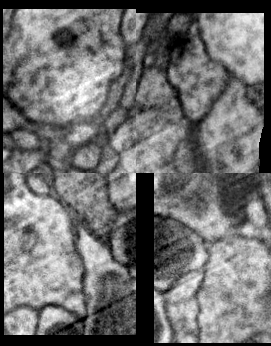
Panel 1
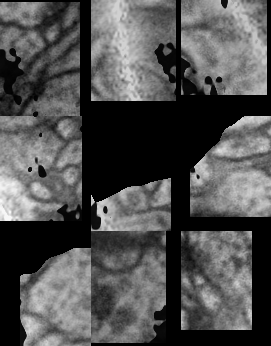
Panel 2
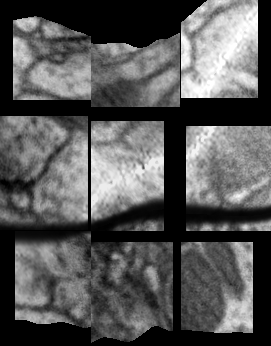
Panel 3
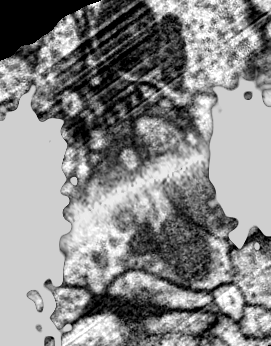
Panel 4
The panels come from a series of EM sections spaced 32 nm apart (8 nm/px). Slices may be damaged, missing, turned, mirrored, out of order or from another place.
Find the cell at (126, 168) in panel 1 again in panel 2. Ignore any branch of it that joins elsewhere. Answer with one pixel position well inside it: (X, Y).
(113, 311)

